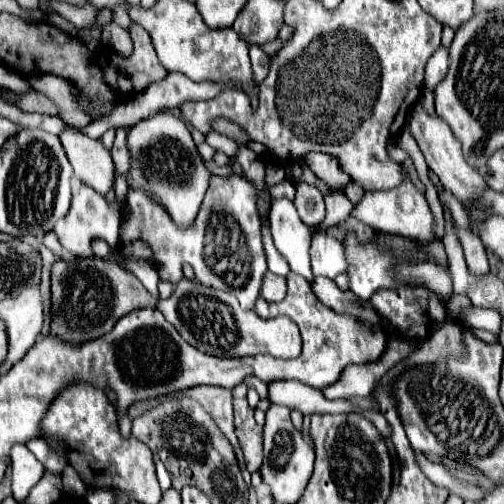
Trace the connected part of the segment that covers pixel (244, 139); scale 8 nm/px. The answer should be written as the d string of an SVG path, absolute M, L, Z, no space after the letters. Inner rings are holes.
M223 118L215 119L212 123L212 127L219 133L228 136L229 138L237 141L239 144L246 144L249 142L247 133L241 127L231 121Z

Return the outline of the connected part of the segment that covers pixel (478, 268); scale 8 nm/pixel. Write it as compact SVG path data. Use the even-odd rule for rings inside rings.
M455 225L456 235L462 245L467 267L473 275L483 277L489 273L489 262L485 247L480 238Z

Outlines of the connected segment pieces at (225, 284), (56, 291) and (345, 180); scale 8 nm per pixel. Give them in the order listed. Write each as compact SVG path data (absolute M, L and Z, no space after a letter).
M211 177L197 219L189 227L179 227L149 193L143 193L143 189L129 189L125 223L121 225L121 253L129 255L131 241L131 255L141 255L155 263L161 279L173 285L183 279L181 267L185 257L185 263L193 267L195 277L203 285L233 293L241 307L249 311L255 307L261 293L261 279L267 271L255 201L257 189L247 177Z
M75 259L57 261L51 271L51 333L59 335L63 341L91 341L113 329L113 325L133 309L155 307L157 297L153 297L141 281L127 273L117 263L107 263L103 259Z
M309 153L305 157L305 163L309 165L309 169L319 179L323 179L331 187L343 189L343 187L347 187L351 183L351 177L345 171L341 171L337 159L331 157L331 155L325 155L325 153Z

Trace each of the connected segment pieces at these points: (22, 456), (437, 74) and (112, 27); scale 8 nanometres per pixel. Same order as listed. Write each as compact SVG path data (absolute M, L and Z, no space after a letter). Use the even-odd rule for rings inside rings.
M15 445L11 449L11 479L13 479L13 497L21 503L25 501L27 493L31 491L33 485L39 483L43 477L43 463L25 447L25 445Z
M439 47L437 53L427 61L425 69L425 87L435 89L437 83L447 75L447 65L449 65L449 49Z
M109 23L105 29L103 29L103 35L101 35L101 41L107 45L111 45L117 53L121 55L131 55L133 47L131 47L131 37L129 37L129 31L119 27L117 23Z

